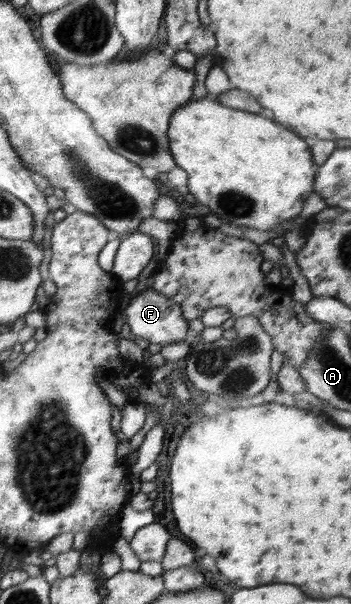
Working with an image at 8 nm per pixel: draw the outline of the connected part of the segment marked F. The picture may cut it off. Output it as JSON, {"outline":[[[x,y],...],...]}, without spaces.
{"outline":[[[152,288],[132,298],[123,317],[135,336],[153,345],[173,345],[187,338],[188,321],[177,303]]]}

